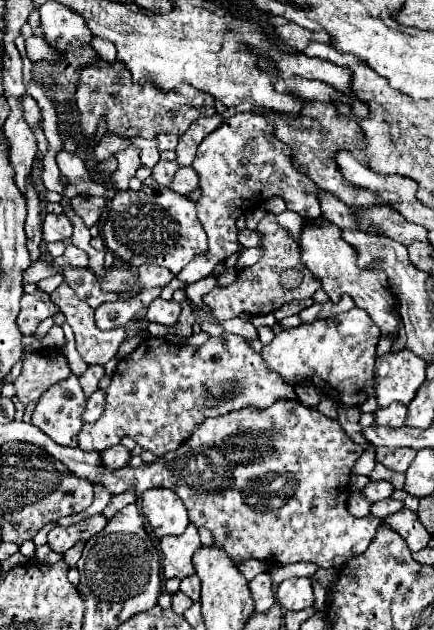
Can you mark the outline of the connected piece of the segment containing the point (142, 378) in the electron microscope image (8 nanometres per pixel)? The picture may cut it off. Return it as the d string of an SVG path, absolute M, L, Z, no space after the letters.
M223 333L219 337L211 337L201 347L173 345L165 339L149 337L143 339L143 343L129 357L119 361L113 381L107 387L105 413L95 423L85 423L79 435L79 447L85 451L105 451L107 447L117 445L123 435L129 435L143 449L149 449L153 455L161 457L167 451L177 449L181 441L189 439L197 425L201 425L207 417L219 417L247 405L265 409L279 399L297 399L295 389L281 383L281 379L277 379L277 375L273 375L273 371L261 363L261 355L239 335Z

